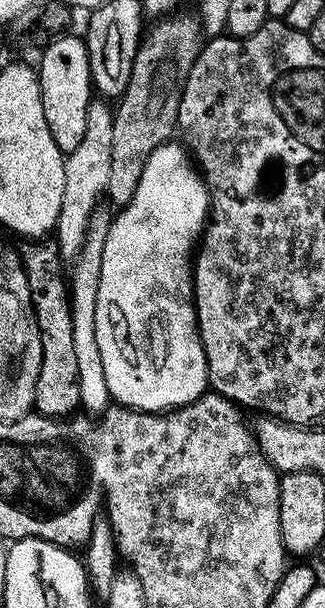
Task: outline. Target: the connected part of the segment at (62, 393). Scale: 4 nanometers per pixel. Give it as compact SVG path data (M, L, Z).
M33 242L25 252L23 267L29 278L29 290L33 294L33 311L37 313L37 325L41 331L41 345L43 346L43 362L39 366L39 378L35 382L35 408L42 416L61 418L68 412L78 411L81 408L79 392L78 363L75 360L74 335L72 334L71 292L67 287L67 276L61 273L63 260L52 243Z

